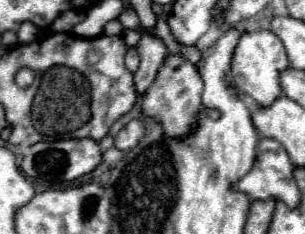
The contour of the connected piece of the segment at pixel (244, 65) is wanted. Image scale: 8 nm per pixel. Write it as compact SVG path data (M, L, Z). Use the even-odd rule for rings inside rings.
M257 29L257 31L245 31L237 47L233 51L233 61L231 61L231 81L237 85L237 89L243 95L249 95L255 99L257 105L271 105L279 95L279 73L289 67L287 53L283 49L283 43L275 33L267 29Z

